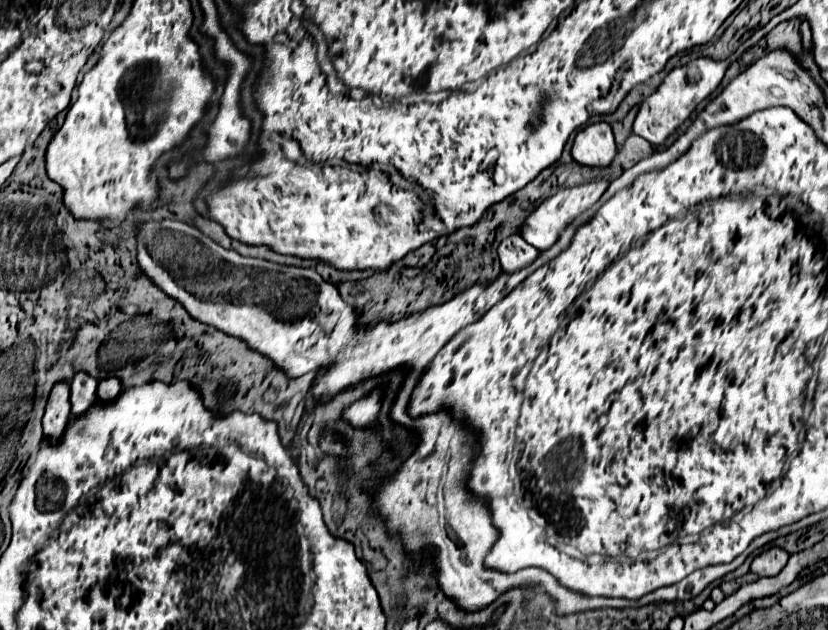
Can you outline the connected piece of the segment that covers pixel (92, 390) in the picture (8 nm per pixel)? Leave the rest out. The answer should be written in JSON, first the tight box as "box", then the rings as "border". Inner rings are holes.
{"box":[70,373,98,415],"border":[[[76,373],[72,385],[70,385],[70,403],[72,403],[72,415],[84,413],[92,401],[98,401],[96,397],[96,385],[98,381],[88,377],[86,373]]]}

